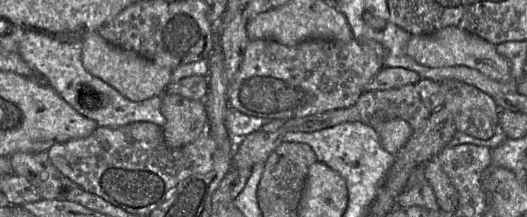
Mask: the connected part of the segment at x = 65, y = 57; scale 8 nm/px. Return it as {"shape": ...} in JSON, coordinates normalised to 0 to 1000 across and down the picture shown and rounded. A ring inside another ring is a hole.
{"shape":[[[47,143],[40,184],[34,244],[40,263],[76,346],[91,373],[91,387],[148,521],[159,539],[173,548],[184,567],[188,585],[226,590],[256,562],[287,562],[306,585],[315,567],[315,544],[306,521],[304,493],[307,456],[304,442],[292,442],[271,465],[249,465],[230,438],[218,406],[190,359],[171,341],[156,290],[157,180],[140,189],[118,189],[97,171],[89,157],[70,143]],[[154,419],[156,433],[167,433],[176,461],[180,493],[175,502],[165,493],[157,461],[146,438]]]}

